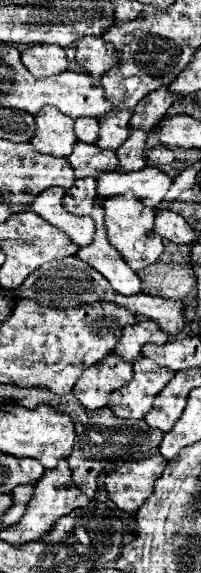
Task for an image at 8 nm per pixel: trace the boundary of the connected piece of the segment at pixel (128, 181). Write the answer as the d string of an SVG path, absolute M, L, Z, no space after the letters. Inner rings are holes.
M145 167L141 171L131 173L103 173L97 179L97 195L103 195L99 203L105 201L107 195L119 193L119 191L135 191L143 205L157 207L163 201L163 195L169 191L173 179L165 175L157 167Z

